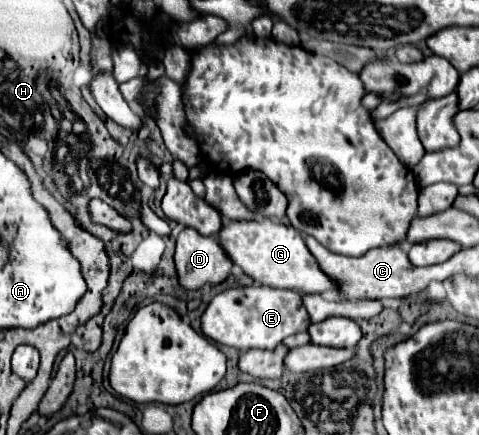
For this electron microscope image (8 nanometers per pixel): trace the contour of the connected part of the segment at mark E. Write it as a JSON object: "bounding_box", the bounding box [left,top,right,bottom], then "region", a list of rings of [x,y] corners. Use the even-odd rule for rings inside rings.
{"bounding_box":[202,286,310,350],"region":[[[236,286],[218,292],[202,314],[202,332],[220,344],[238,350],[274,350],[284,338],[304,332],[310,316],[302,304],[302,296],[294,290],[274,290],[268,286]]]}

